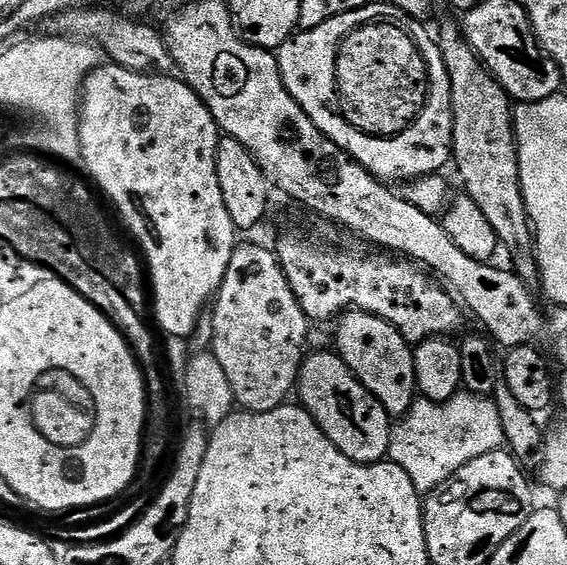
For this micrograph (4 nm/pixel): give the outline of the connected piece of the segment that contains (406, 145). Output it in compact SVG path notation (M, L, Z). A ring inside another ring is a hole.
M410 20L414 35L418 38L424 51L428 71L432 73L430 83L430 96L422 107L422 112L404 129L398 136L390 139L382 139L377 134L371 134L363 130L357 124L350 124L347 120L335 118L335 120L317 121L318 129L327 136L340 150L350 155L352 160L360 162L364 170L368 170L383 182L405 182L415 180L421 176L432 176L443 171L445 164L449 165L452 160L451 141L454 138L454 119L452 118L452 98L450 97L450 83L448 82L448 70L444 70L444 58L440 54L440 46L426 29L427 25L421 20ZM421 140L431 140L434 144L418 144Z

